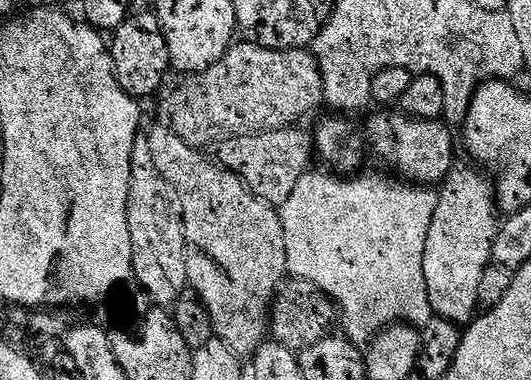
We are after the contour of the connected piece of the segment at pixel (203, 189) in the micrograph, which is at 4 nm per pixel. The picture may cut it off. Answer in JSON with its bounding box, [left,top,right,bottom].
[149,123,288,355]

